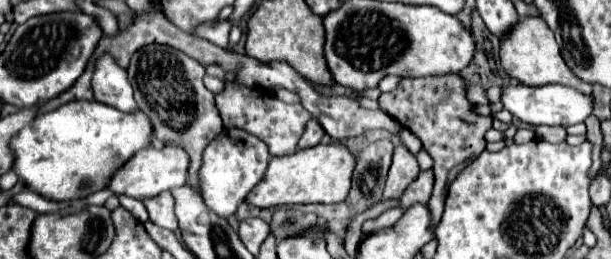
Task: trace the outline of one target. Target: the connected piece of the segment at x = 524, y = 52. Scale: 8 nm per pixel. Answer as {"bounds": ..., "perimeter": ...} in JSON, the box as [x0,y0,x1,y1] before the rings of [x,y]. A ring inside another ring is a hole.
{"bounds":[501,17,593,95],"perimeter":[[[539,17],[519,19],[517,27],[513,27],[513,31],[505,37],[505,41],[501,41],[501,65],[505,67],[505,71],[511,77],[515,77],[517,81],[521,81],[523,85],[529,85],[529,87],[559,83],[559,85],[573,87],[585,95],[593,93],[593,85],[577,79],[571,73],[571,69],[565,65],[563,57],[559,55],[559,47],[557,47],[557,41],[553,39],[553,33],[545,25],[545,21]]]}

